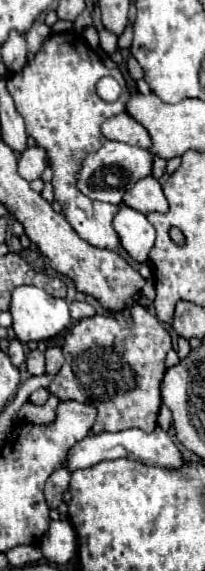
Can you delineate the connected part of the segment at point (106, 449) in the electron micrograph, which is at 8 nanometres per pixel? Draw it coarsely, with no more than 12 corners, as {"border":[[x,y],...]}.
{"border":[[157,425],[87,435],[67,455],[67,469],[127,457],[177,469],[183,457]]}

